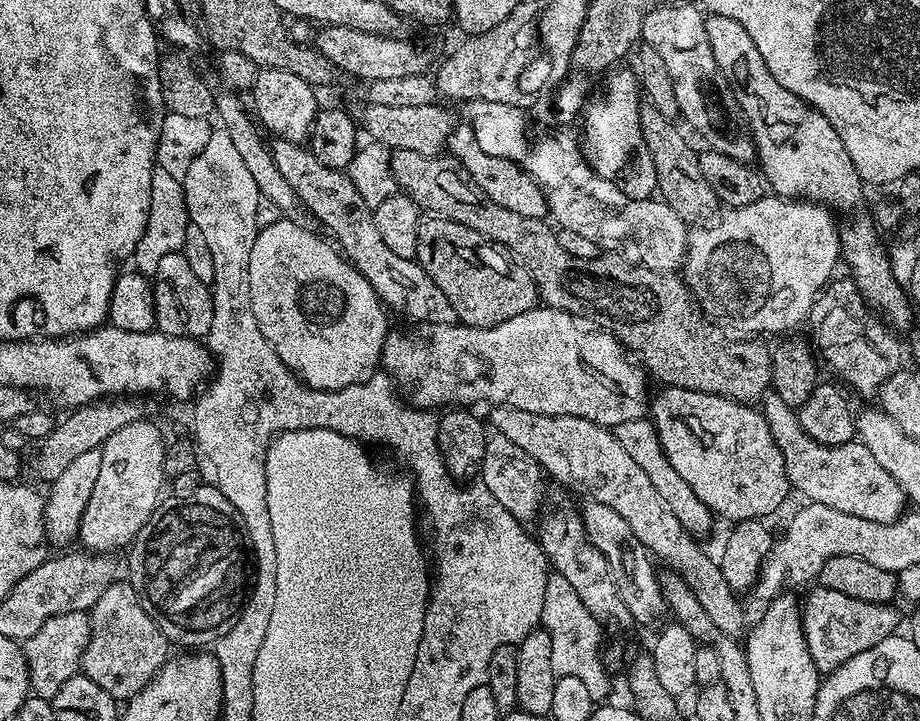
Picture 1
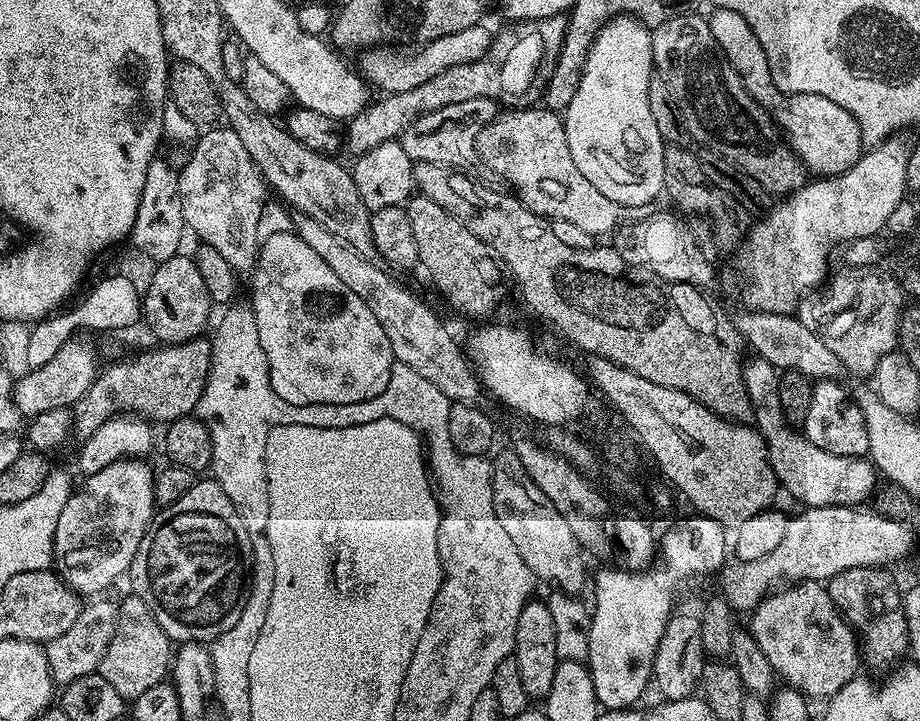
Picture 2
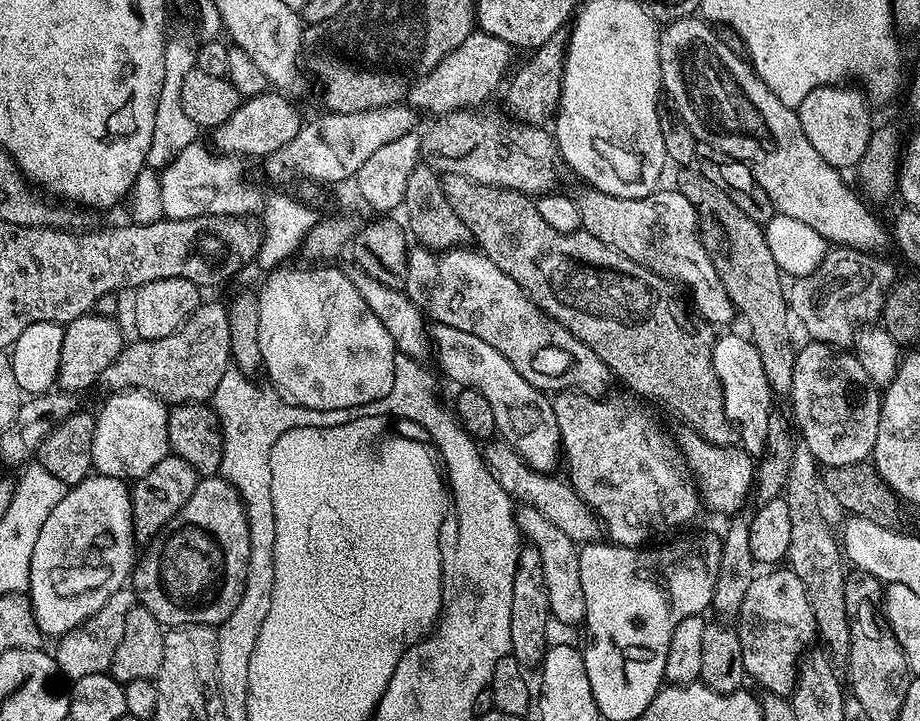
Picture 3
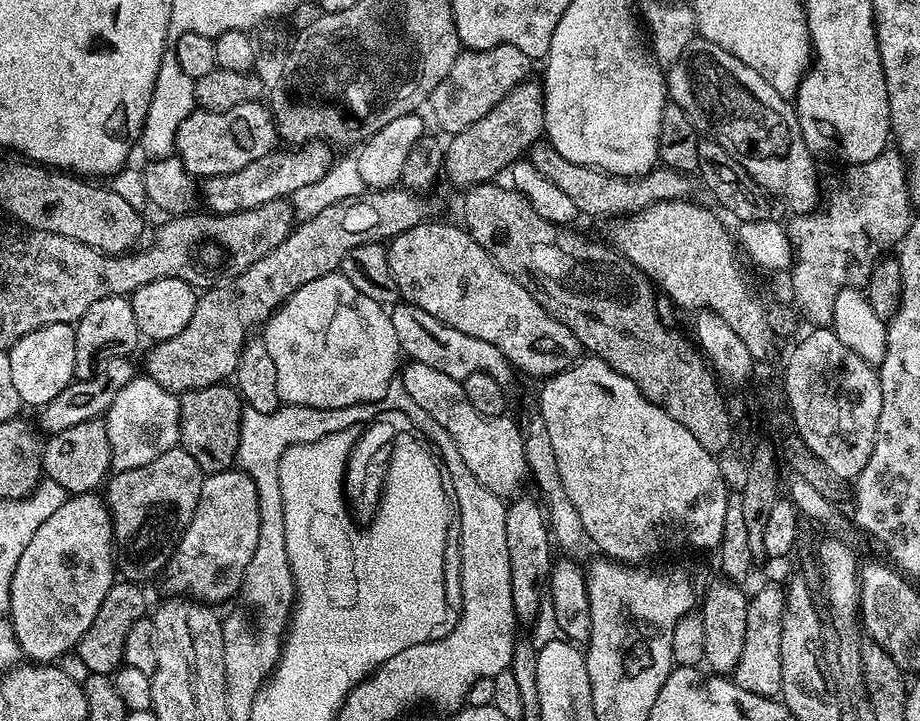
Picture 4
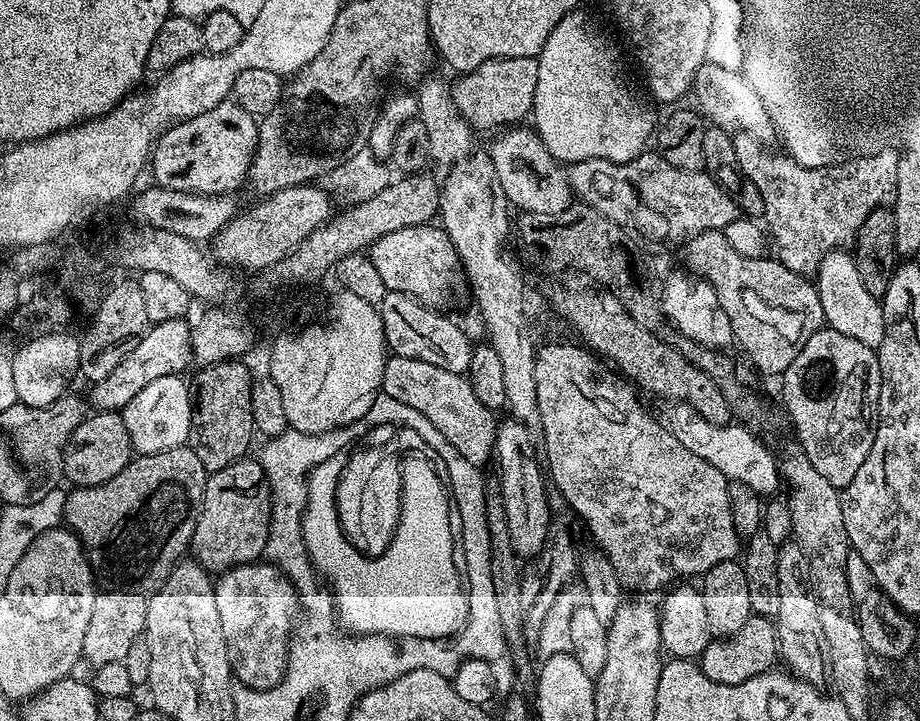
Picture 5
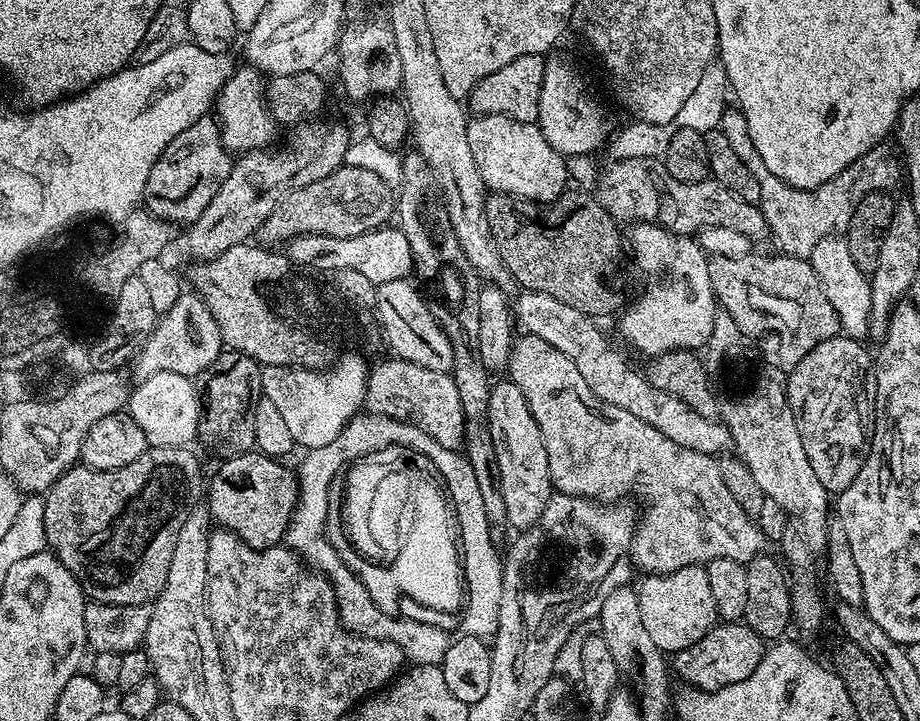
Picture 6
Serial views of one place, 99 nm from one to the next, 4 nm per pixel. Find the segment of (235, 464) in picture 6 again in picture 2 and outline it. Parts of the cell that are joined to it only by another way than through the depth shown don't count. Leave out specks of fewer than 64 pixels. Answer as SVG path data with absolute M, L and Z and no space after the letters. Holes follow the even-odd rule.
M197 479L192 488L186 490L186 494L182 494L182 498L178 498L173 504L163 505L153 515L152 521L148 523L148 529L144 532L142 542L134 554L132 565L129 566L126 573L127 579L132 579L131 591L138 598L142 598L142 602L146 602L146 606L150 606L154 618L158 618L158 626L162 626L162 630L166 630L166 634L173 642L211 642L218 639L222 634L226 634L226 630L230 630L230 626L234 626L234 622L238 622L248 596L249 579L252 571L252 543L247 537L246 526L242 522L238 510L234 510L234 502L230 502L230 498L226 498L222 486L216 483L215 479L207 479Z

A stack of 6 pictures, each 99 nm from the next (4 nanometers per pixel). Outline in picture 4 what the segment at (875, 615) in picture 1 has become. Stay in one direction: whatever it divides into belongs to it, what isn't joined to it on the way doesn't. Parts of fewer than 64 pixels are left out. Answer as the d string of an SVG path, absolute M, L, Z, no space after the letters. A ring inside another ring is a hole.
M760 588L751 593L746 610L746 643L742 646L742 656L738 658L738 666L734 673L734 682L742 686L742 690L750 690L759 696L775 697L780 691L782 682L782 614L784 613L784 588Z

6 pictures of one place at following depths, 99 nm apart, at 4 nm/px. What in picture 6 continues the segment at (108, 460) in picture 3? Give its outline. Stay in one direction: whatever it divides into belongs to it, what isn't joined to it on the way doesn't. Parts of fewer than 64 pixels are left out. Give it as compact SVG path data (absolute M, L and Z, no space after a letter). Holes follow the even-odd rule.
M160 373L137 383L131 389L126 411L138 422L138 427L153 448L187 448L200 431L202 396L193 377Z

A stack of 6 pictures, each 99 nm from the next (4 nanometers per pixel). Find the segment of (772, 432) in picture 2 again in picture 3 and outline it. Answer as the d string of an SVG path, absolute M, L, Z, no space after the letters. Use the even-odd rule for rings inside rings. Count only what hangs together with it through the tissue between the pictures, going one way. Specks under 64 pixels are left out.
M728 332L725 336L717 335L713 339L712 361L724 394L726 418L730 418L732 427L740 436L739 447L753 458L763 456L766 446L766 426L774 414L772 408L774 395L762 368L758 350L747 335L735 336L734 333Z

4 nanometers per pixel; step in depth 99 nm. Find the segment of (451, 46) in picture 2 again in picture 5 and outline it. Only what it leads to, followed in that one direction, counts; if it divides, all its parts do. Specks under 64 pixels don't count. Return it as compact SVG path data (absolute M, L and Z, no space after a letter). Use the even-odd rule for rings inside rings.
M535 56L522 58L502 58L491 60L474 70L463 73L455 85L451 85L452 101L456 103L458 114L474 130L480 128L503 129L516 126L529 115L534 102L534 89L538 87L538 62Z

